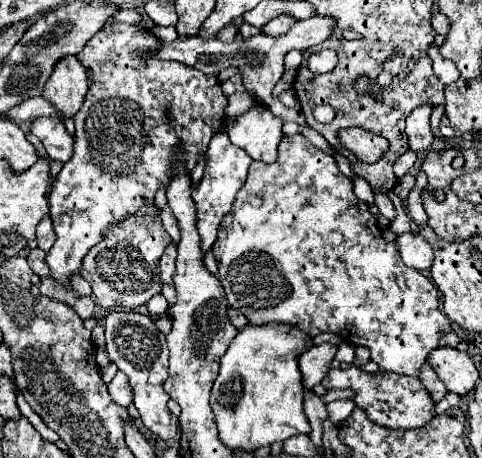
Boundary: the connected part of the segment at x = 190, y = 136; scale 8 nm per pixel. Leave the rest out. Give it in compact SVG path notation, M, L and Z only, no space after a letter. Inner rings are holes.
M113 22L113 24L109 24L109 26L105 26L99 34L95 34L95 38L91 38L91 42L87 42L87 46L77 54L77 60L87 68L87 70L91 70L91 74L93 74L93 78L91 78L91 84L89 84L89 92L87 92L87 98L85 98L85 102L83 102L83 110L79 110L79 114L75 116L75 154L73 154L73 158L69 160L69 162L65 162L65 166L61 168L61 172L59 172L59 176L57 176L57 180L55 180L55 184L53 184L53 192L51 192L51 196L49 196L49 210L51 210L51 220L53 220L53 228L55 228L55 234L57 234L57 240L55 240L55 244L53 244L53 248L47 252L47 264L49 264L49 268L51 268L51 276L59 282L59 284L69 284L69 276L73 274L73 272L79 272L79 266L81 266L81 262L83 262L83 256L89 252L89 248L91 246L95 246L97 242L101 242L103 240L103 236L105 236L105 232L115 224L115 222L119 222L119 220L123 220L127 214L131 214L131 212L135 212L135 210L139 210L139 206L151 206L153 204L153 196L155 196L155 192L159 190L159 188L163 188L163 186L167 186L169 182L171 182L171 176L175 174L175 166L177 166L177 162L183 162L183 168L185 168L185 172L193 172L193 168L197 166L197 160L199 160L199 156L203 156L205 160L207 160L207 156L205 156L205 152L207 152L207 146L209 146L209 142L211 142L211 138L217 134L217 132L221 132L223 130L223 126L225 126L225 106L227 106L227 96L221 92L221 84L219 84L219 80L217 80L217 76L207 76L207 74L201 74L199 70L195 70L195 68L191 68L191 66L183 66L181 62L163 62L163 60L159 60L159 58L153 58L153 52L157 52L159 50L159 46L161 46L161 40L159 38L155 38L155 34L151 32L151 30L145 30L145 28L141 28L141 26L131 26L131 24L123 24L123 22Z

